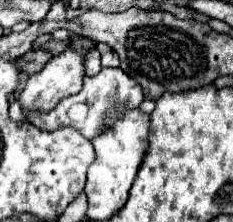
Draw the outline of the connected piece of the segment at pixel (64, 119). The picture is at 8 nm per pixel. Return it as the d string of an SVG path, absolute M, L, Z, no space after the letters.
M101 69L99 75L95 77L85 77L83 79L83 89L77 95L65 97L63 101L59 101L59 105L47 113L41 111L25 111L25 117L29 123L33 123L39 129L45 131L53 131L53 129L61 129L61 127L75 127L83 137L93 139L95 135L99 135L105 125L111 125L117 117L119 117L119 109L135 109L141 105L143 101L143 91L141 85L137 85L137 81L133 81L133 77L129 77L125 71L121 69Z

